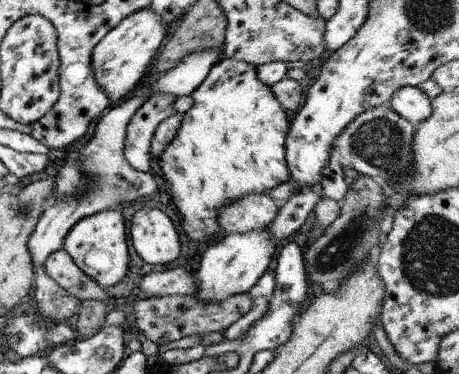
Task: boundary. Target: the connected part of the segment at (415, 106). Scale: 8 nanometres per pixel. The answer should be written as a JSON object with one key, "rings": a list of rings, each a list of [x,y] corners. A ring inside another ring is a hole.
{"rings":[[[414,86],[402,87],[394,92],[387,106],[415,126],[432,112],[431,98]]]}

